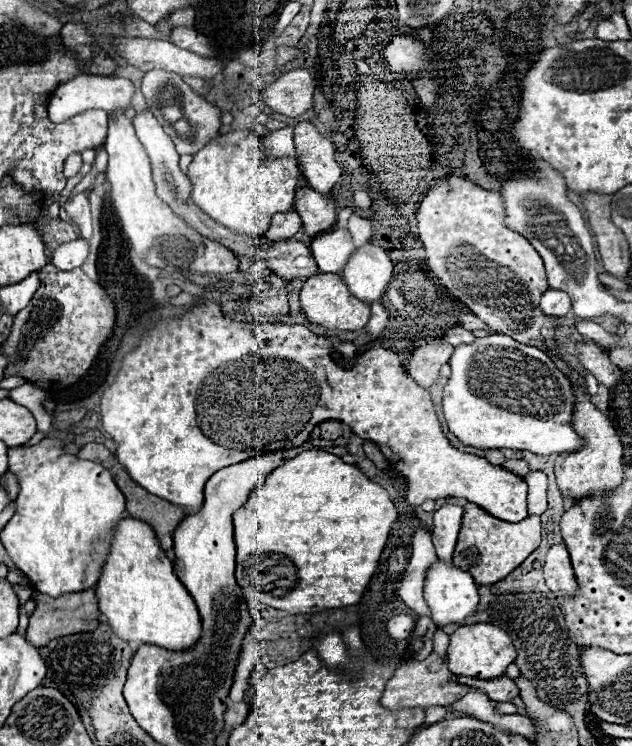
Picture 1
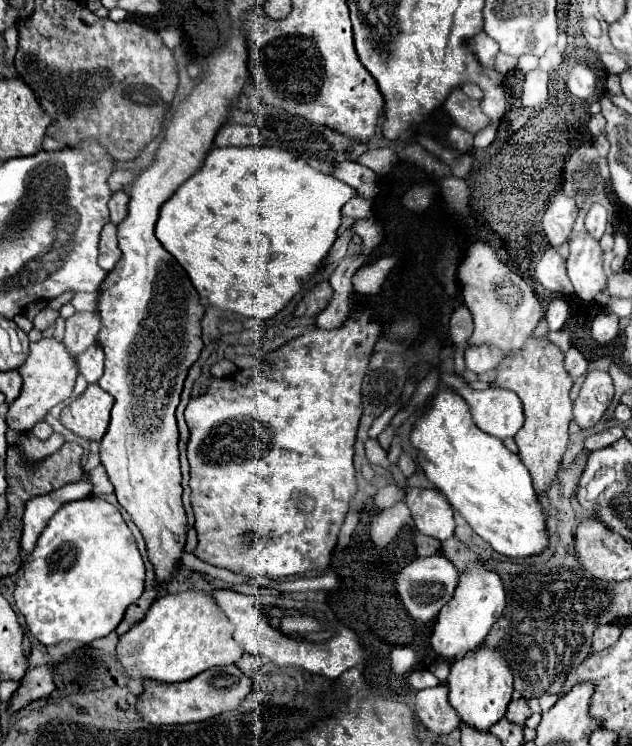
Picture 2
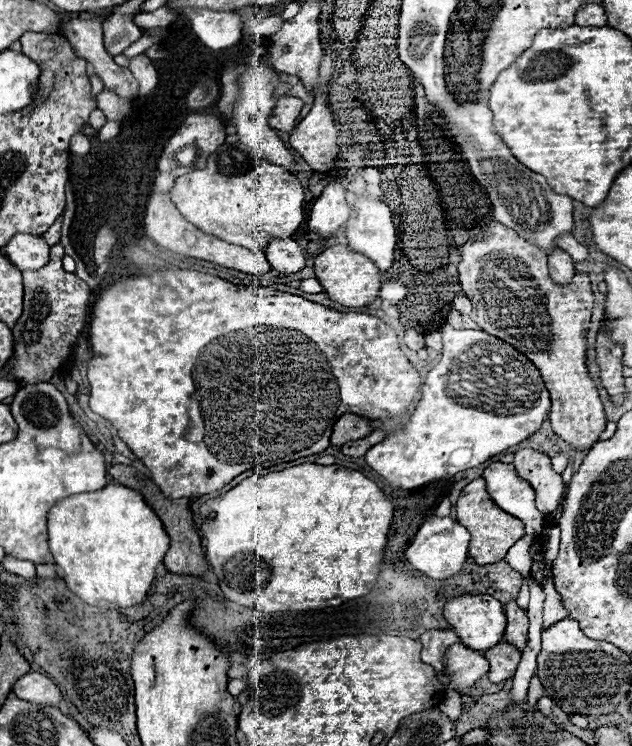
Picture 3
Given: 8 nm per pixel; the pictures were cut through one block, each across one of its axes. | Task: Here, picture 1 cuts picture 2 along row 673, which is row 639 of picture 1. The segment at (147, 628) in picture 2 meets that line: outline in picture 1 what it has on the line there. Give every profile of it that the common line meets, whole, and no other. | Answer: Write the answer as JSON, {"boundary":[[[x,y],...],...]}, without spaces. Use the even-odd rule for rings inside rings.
{"boundary":[[[124,518],[116,526],[114,542],[96,590],[100,612],[122,640],[184,652],[194,648],[202,638],[202,620],[194,598],[174,574],[174,566],[160,548],[154,530],[144,522]]]}

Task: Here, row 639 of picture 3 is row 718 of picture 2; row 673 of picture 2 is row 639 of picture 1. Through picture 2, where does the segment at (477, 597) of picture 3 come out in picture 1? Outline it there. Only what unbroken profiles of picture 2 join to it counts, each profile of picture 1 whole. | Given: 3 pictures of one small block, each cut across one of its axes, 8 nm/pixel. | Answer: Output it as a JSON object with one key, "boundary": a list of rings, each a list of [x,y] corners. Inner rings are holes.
{"boundary":[[[472,624],[460,626],[450,636],[448,648],[448,670],[454,676],[470,676],[480,680],[494,680],[506,674],[506,668],[516,660],[516,650],[512,646],[510,636],[504,630],[498,630],[490,624]]]}

